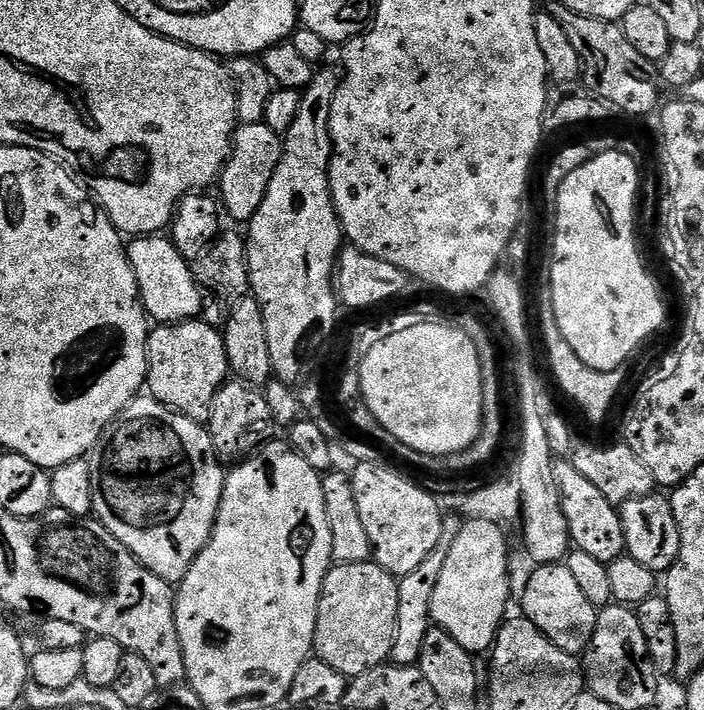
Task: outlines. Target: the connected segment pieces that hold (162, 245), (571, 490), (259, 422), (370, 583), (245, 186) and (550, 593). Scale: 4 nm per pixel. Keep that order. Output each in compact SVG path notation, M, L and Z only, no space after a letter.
M160 234L137 236L127 245L127 249L128 261L140 287L144 311L157 325L181 324L183 320L194 320L201 315L204 293L196 284L191 263L178 254L171 239Z
M560 458L552 465L554 482L558 482L558 494L562 498L562 514L566 514L568 539L575 551L585 552L598 562L609 564L625 555L626 534L622 534L622 522L617 505L611 504L591 482L582 478L578 470L574 470L571 459Z
M235 378L225 382L218 390L218 394L214 394L214 402L206 427L217 456L224 462L243 461L263 448L275 437L272 435L278 432L263 391L259 387L245 384L244 381Z
M375 562L336 564L328 569L318 602L315 659L349 678L366 674L391 657L397 622L397 577Z
M240 124L237 127L232 133L232 151L228 153L228 161L224 163L224 171L218 181L218 200L227 219L229 216L232 220L247 222L254 218L254 214L258 214L258 206L262 206L262 198L266 198L266 186L270 186L270 178L274 178L274 170L278 170L283 153L283 139L274 134L270 126Z
M567 563L541 564L531 570L533 572L524 584L524 617L534 622L534 626L538 626L538 630L558 646L558 650L566 650L566 654L575 657L587 653L594 638L598 609L584 597L576 579L570 575Z

